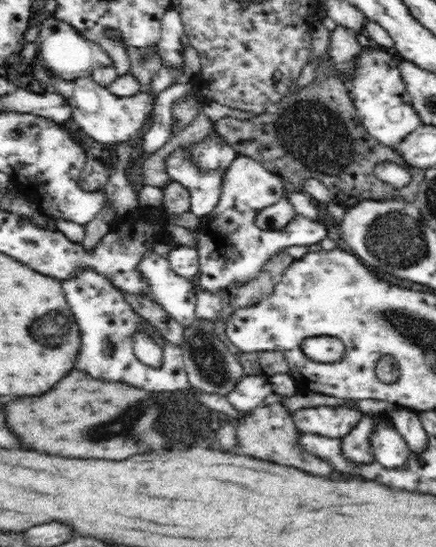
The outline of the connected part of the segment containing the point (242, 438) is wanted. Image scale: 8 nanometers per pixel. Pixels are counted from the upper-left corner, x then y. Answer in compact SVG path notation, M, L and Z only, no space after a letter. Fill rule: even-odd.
M279 403L258 406L248 415L236 421L236 449L252 458L268 460L287 467L302 469L308 474L320 476L334 476L334 469L323 459L312 454L307 455L298 446L297 427L293 422L291 412Z

